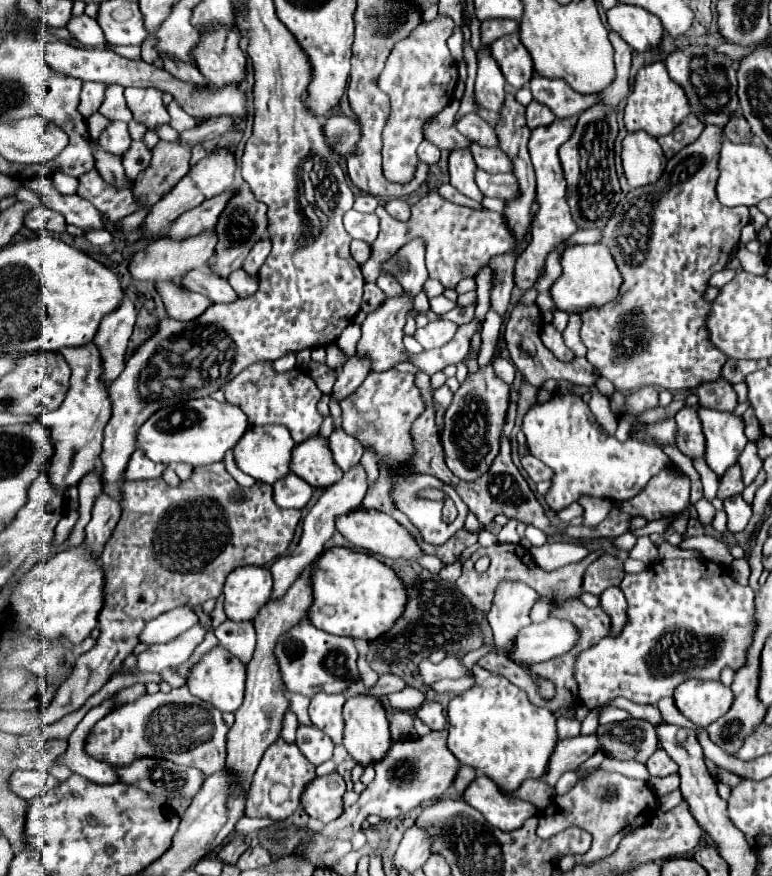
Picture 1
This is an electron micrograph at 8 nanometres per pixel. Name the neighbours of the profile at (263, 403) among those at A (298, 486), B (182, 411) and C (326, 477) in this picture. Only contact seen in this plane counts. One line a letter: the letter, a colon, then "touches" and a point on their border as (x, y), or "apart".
A: apart
B: touches (240, 409)
C: touches (307, 440)

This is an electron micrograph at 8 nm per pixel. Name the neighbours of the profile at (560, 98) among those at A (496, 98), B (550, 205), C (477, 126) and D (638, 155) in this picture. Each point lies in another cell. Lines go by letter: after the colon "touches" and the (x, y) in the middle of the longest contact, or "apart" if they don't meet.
A: apart
B: touches (567, 117)
C: apart
D: apart

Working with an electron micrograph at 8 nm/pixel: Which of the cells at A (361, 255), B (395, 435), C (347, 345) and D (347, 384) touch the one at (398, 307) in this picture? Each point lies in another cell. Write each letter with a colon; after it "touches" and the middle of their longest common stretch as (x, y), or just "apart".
A: apart
B: touches (382, 371)
C: touches (359, 339)
D: touches (364, 358)

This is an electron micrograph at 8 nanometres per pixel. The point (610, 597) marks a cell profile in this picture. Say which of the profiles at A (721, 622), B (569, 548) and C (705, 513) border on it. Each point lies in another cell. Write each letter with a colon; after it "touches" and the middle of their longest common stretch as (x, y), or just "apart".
A: touches (626, 612)
B: apart
C: apart

